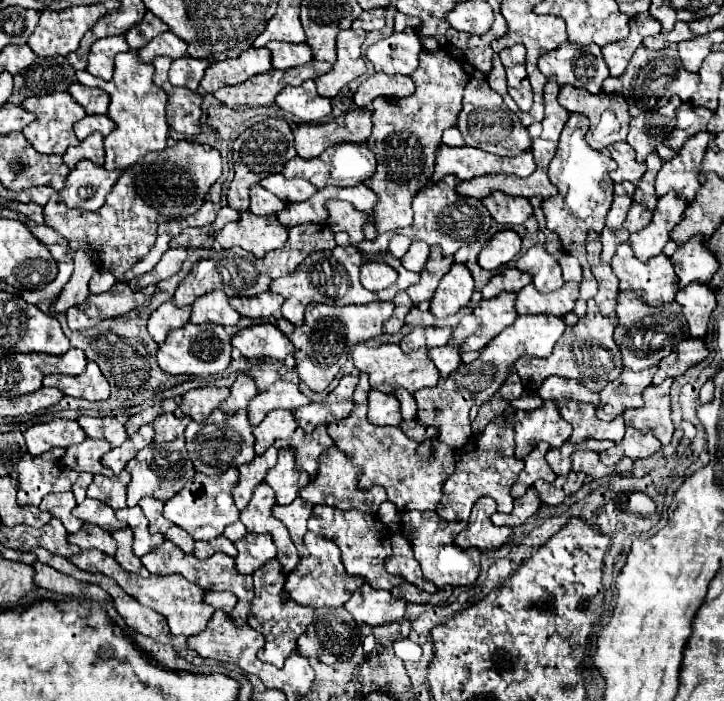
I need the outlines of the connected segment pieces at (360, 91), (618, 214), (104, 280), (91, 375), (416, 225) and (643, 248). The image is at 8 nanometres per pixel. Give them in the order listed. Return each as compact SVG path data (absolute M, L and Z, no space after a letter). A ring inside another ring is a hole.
M375 72L369 76L353 94L353 102L359 108L369 106L377 96L411 96L415 92L415 84L409 76L403 74L383 74Z
M615 184L615 196L613 196L611 210L607 214L607 226L609 228L621 228L627 212L629 212L629 208L619 208L619 184Z
M103 270L95 272L95 274L93 274L93 280L89 282L89 290L91 290L91 294L101 294L101 292L109 290L109 288L115 284L115 278L111 278L111 276L113 276L113 274L103 272Z
M87 362L87 370L79 376L63 376L51 374L43 378L43 386L55 386L65 396L85 398L85 400L107 400L109 398L109 384L101 374L95 362Z
M447 176L447 178L439 180L437 184L427 184L419 192L419 196L415 196L415 200L413 200L413 212L415 212L413 224L409 228L405 228L401 234L411 240L423 240L429 246L437 244L437 246L441 246L443 254L451 254L451 256L461 246L487 238L491 232L491 224L493 224L491 214L487 212L487 208L483 206L481 200L459 196L455 192L455 186L457 186L455 176Z
M669 192L659 198L651 224L647 228L631 234L631 238L629 238L631 248L639 260L647 262L653 256L661 254L663 246L669 240L669 232L673 230L673 226L677 222L681 222L685 208L687 208L687 202L677 192Z

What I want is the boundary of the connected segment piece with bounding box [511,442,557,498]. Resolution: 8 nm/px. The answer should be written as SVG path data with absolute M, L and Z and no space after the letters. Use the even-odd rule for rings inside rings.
M541 442L541 444L525 458L525 468L523 468L523 472L519 474L517 482L511 486L511 496L513 496L513 498L521 498L521 496L525 494L525 490L527 490L529 486L533 486L533 482L539 480L539 478L543 478L543 480L547 480L547 482L551 482L551 480L557 478L555 472L553 472L553 470L549 468L549 464L545 462L545 452L547 452L547 450L549 450L549 444Z

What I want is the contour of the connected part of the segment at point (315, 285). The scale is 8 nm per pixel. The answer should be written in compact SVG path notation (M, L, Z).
M335 246L333 250L327 250L327 252L311 252L311 256L307 256L307 260L303 260L303 264L299 264L299 268L295 272L271 282L271 290L279 292L285 298L285 302L281 306L283 318L289 320L291 324L299 326L299 324L303 324L303 310L311 302L323 302L327 306L349 306L349 304L367 304L373 300L393 300L393 296L399 290L405 290L407 286L419 282L419 274L405 270L397 258L385 256L379 260L383 260L385 264L393 264L395 272L399 274L397 282L387 290L367 292L359 282L359 268L363 266L365 258L357 252L355 246L345 246L345 248Z

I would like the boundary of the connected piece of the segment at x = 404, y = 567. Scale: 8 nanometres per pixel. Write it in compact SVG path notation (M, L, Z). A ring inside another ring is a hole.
M393 534L391 544L393 544L393 554L385 560L385 570L389 574L405 578L407 582L415 584L417 588L421 588L421 590L425 590L429 594L437 592L435 584L431 584L431 582L427 582L423 578L421 568L419 568L417 560L413 558L413 550L411 550L409 540L403 538L401 534Z

